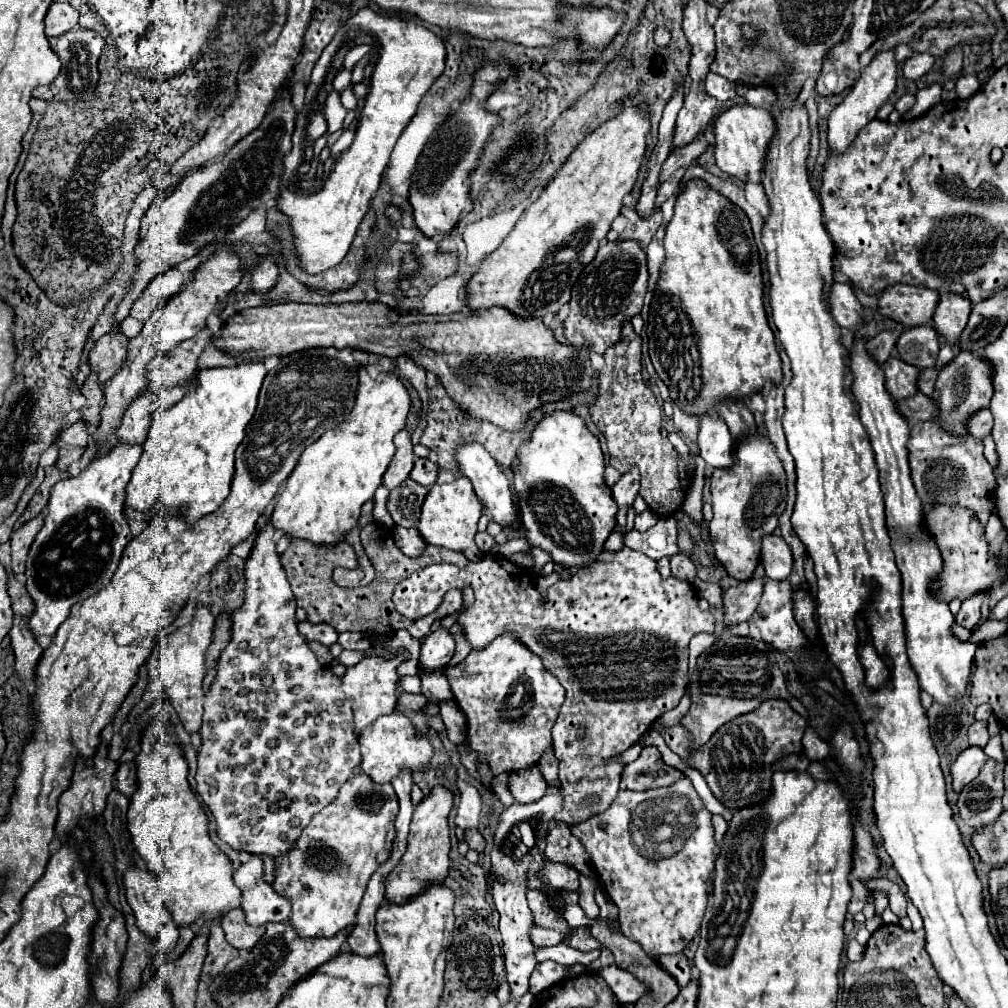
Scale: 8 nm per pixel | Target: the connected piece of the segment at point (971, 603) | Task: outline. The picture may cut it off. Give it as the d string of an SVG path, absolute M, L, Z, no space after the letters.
M979 593L979 595L969 597L969 599L961 605L961 609L959 609L959 613L957 613L955 621L957 621L961 627L965 627L965 629L973 631L973 629L977 627L979 619L981 619L979 609L981 609L981 603L983 603L983 599L985 599L985 597L987 597L987 593Z

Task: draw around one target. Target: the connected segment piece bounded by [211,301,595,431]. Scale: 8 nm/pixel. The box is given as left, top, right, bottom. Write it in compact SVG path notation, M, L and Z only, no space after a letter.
M279 303L247 307L225 321L225 325L213 335L213 345L229 357L239 361L261 361L269 355L289 355L303 349L337 347L337 349L363 349L375 355L397 359L409 355L417 365L435 373L449 395L465 407L471 415L499 425L507 431L517 431L527 421L527 411L539 405L569 397L585 391L591 385L593 367L589 361L589 349L559 345L549 329L539 319L521 319L509 315L503 307L493 307L475 313L451 313L451 315L425 315L425 313L399 313L401 321L393 325L389 321L389 307L383 303L341 303L341 305L309 305L309 303Z

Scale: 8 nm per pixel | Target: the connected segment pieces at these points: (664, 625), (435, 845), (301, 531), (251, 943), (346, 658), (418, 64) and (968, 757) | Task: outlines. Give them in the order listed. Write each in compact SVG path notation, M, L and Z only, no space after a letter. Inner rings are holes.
M623 547L623 551L615 553L611 561L597 561L593 567L581 567L575 571L571 581L559 581L551 585L547 589L545 605L539 605L541 593L533 585L533 575L525 569L519 569L509 559L493 553L471 561L467 567L437 563L415 571L411 577L397 583L393 605L399 615L415 621L433 613L441 605L443 595L455 587L471 587L475 591L473 607L457 617L457 623L463 627L471 649L479 651L481 647L487 647L497 635L513 633L519 643L525 643L529 651L541 657L545 669L553 673L567 691L565 703L561 705L559 717L553 725L555 757L561 763L557 789L563 797L561 811L553 815L553 821L571 827L603 813L619 793L621 771L625 767L625 763L613 759L625 753L631 745L639 743L655 719L679 705L689 683L689 639L703 631L713 633L713 615L699 609L691 583L687 585L687 581L675 577L663 579L653 559L639 551L631 551L629 547ZM579 727L585 727L585 739L577 737Z
M435 787L429 797L425 797L413 813L411 819L411 831L409 831L409 845L395 867L395 871L389 873L389 879L385 883L385 901L387 903L407 903L409 899L421 895L429 883L443 883L449 871L449 849L451 849L451 839L449 839L449 825L447 825L447 815L453 807L453 793L447 791L445 787Z
M361 367L355 407L339 427L325 431L321 439L317 439L301 453L297 467L285 483L285 491L277 497L275 511L271 515L271 525L293 539L307 539L317 545L337 545L339 541L343 541L345 533L357 525L363 503L373 499L375 489L383 483L383 473L395 455L393 437L397 431L405 429L409 407L409 393L395 373L381 373L377 379L371 379L365 367Z
M231 909L221 917L221 927L225 931L225 939L229 941L229 945L233 945L239 951L249 951L255 947L255 943L261 939L261 935L265 933L265 927L251 927L245 923L245 915L243 911Z
M341 651L341 655L339 655L339 661L345 665L345 667L351 667L351 665L357 665L361 659L365 657L365 653L363 651Z
M369 7L359 9L351 19L347 19L347 23L337 31L337 35L333 37L333 41L325 47L323 55L319 57L319 61L313 67L311 79L307 83L307 95L305 95L305 109L311 109L309 117L307 115L299 115L297 123L295 123L295 133L293 133L293 147L289 151L289 155L285 155L285 171L283 171L283 179L281 179L281 187L279 187L279 201L277 201L277 209L287 215L289 219L289 227L293 233L293 247L297 253L297 259L301 261L301 269L309 275L319 275L335 265L339 265L343 261L343 257L347 255L357 227L363 221L365 213L369 211L371 199L375 195L375 191L379 189L381 183L381 173L389 163L391 151L397 143L397 139L401 137L401 133L405 131L405 127L409 125L409 121L413 119L413 115L417 113L417 105L421 101L421 97L431 89L431 85L437 81L437 77L443 73L445 69L445 41L429 31L423 25L417 23L409 23L403 21L399 17L389 17L389 15L381 15L375 13ZM353 31L353 37L375 37L379 43L379 61L373 69L371 75L371 87L365 99L365 107L361 111L361 119L359 119L359 127L355 131L355 139L351 143L351 147L341 153L329 173L329 139L319 139L325 133L325 119L323 119L323 103L325 103L325 89L329 89L325 75L329 77L329 67L331 67L331 59L333 53L337 53L345 41L345 37Z
M969 747L969 749L961 751L961 755L955 759L955 763L951 767L953 791L959 793L971 779L975 779L985 761L987 761L987 755L979 747Z

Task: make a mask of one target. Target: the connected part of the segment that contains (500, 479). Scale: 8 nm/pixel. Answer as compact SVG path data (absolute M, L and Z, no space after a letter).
M461 443L457 445L455 451L455 461L459 465L459 471L471 479L477 497L487 505L489 513L493 515L493 521L501 523L505 529L511 529L517 521L517 509L513 505L513 493L511 493L511 485L507 481L507 477L503 475L503 471L499 469L497 461L485 451L485 447L481 443Z

